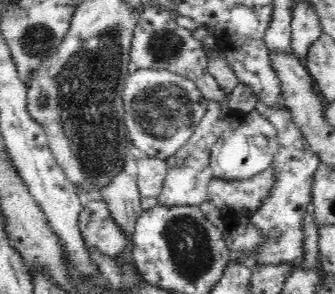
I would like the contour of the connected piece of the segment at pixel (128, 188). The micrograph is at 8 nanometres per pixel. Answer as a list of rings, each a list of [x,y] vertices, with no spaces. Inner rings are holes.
[[[123,171],[113,178],[113,182],[107,185],[102,191],[103,200],[108,205],[108,210],[112,215],[121,231],[127,237],[127,246],[123,250],[123,254],[119,254],[117,259],[121,263],[127,263],[130,268],[136,268],[132,259],[132,234],[135,230],[137,218],[141,216],[141,196],[138,184],[135,178],[132,178]]]

